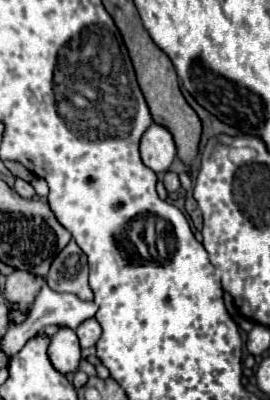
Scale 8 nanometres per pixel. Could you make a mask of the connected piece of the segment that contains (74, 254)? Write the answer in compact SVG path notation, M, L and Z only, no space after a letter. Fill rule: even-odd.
M72 239L52 261L48 277L50 289L78 295L82 301L92 301L92 289L88 287L88 261L82 249Z

